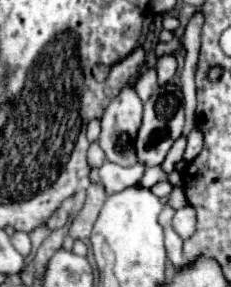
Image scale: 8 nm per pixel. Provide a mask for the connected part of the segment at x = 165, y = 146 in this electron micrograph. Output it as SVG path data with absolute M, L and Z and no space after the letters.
M166 83L166 85L162 85L144 103L144 121L142 121L142 127L138 131L138 139L136 139L138 161L146 163L148 167L160 165L164 161L168 149L172 147L174 139L180 137L182 127L184 127L184 101L182 101L182 91L174 83Z

